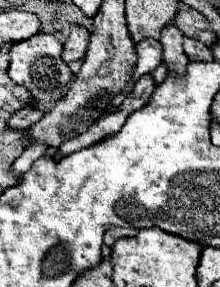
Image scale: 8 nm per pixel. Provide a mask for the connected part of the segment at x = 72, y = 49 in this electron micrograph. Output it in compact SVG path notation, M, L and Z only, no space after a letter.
M72 24L70 26L70 36L64 44L62 58L66 58L66 62L84 58L86 50L88 50L88 42L90 42L90 32L82 24Z

